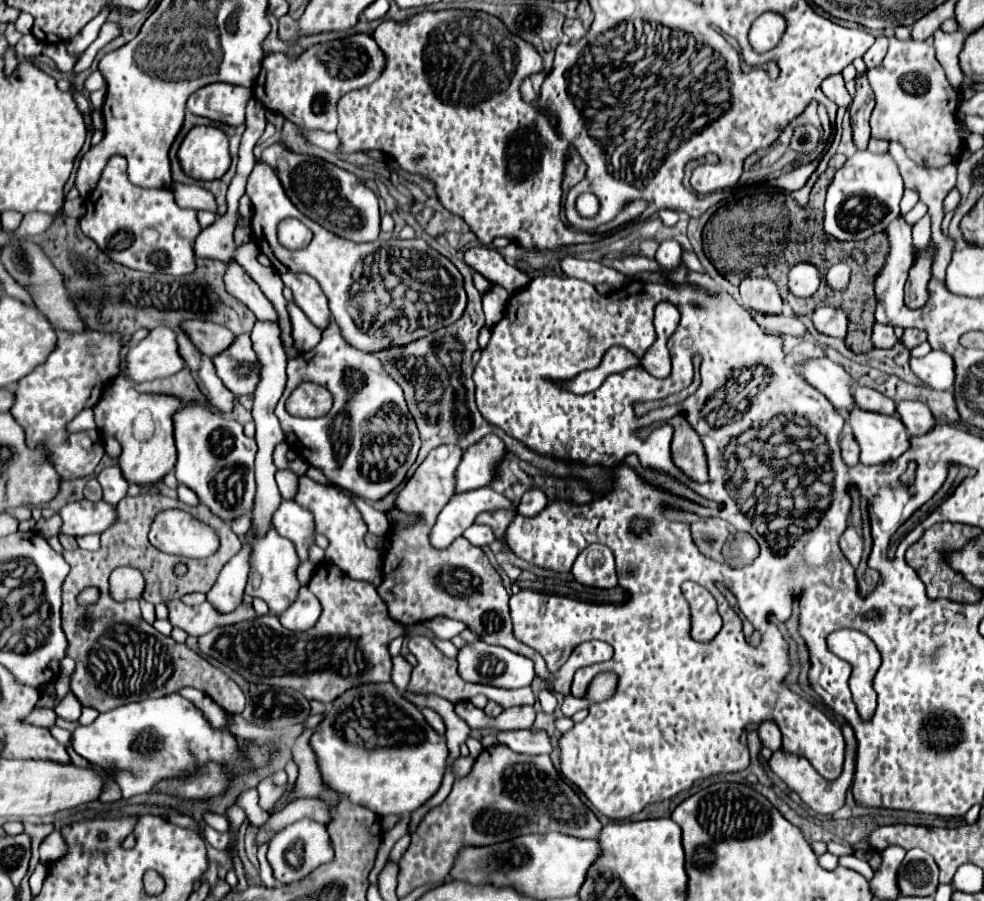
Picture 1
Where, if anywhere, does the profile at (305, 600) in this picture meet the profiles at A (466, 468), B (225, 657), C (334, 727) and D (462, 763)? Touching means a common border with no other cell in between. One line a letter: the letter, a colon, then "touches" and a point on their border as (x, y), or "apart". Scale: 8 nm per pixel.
A: apart
B: touches (296, 630)
C: apart
D: apart

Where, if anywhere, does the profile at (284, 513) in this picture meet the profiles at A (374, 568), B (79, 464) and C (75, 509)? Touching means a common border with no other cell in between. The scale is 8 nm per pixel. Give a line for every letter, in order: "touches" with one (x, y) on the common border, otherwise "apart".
A: touches (307, 509)
B: apart
C: apart

